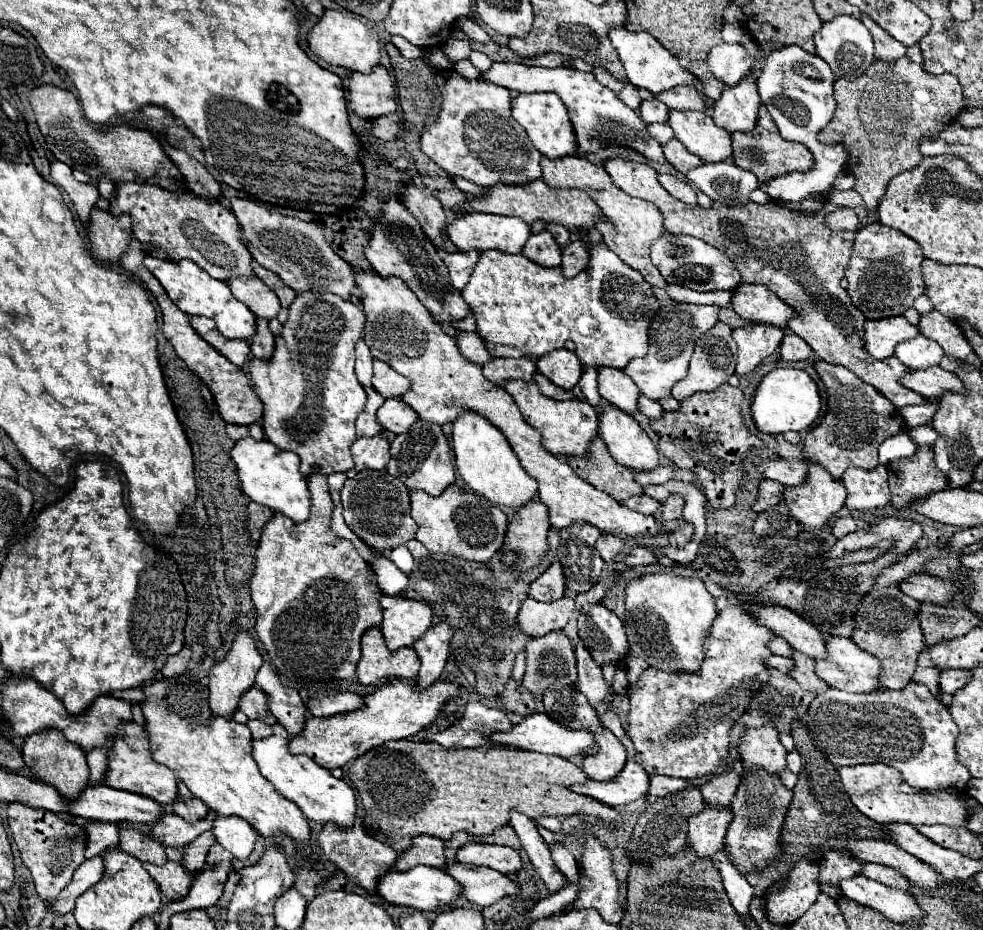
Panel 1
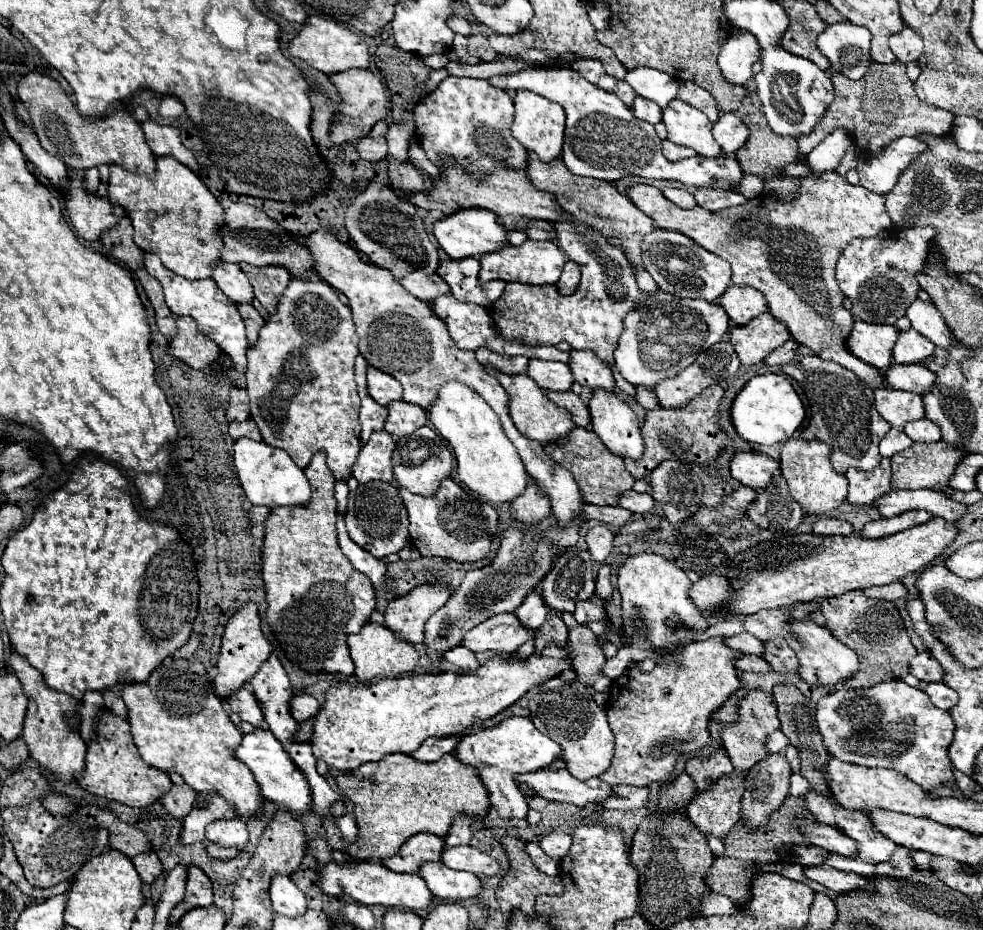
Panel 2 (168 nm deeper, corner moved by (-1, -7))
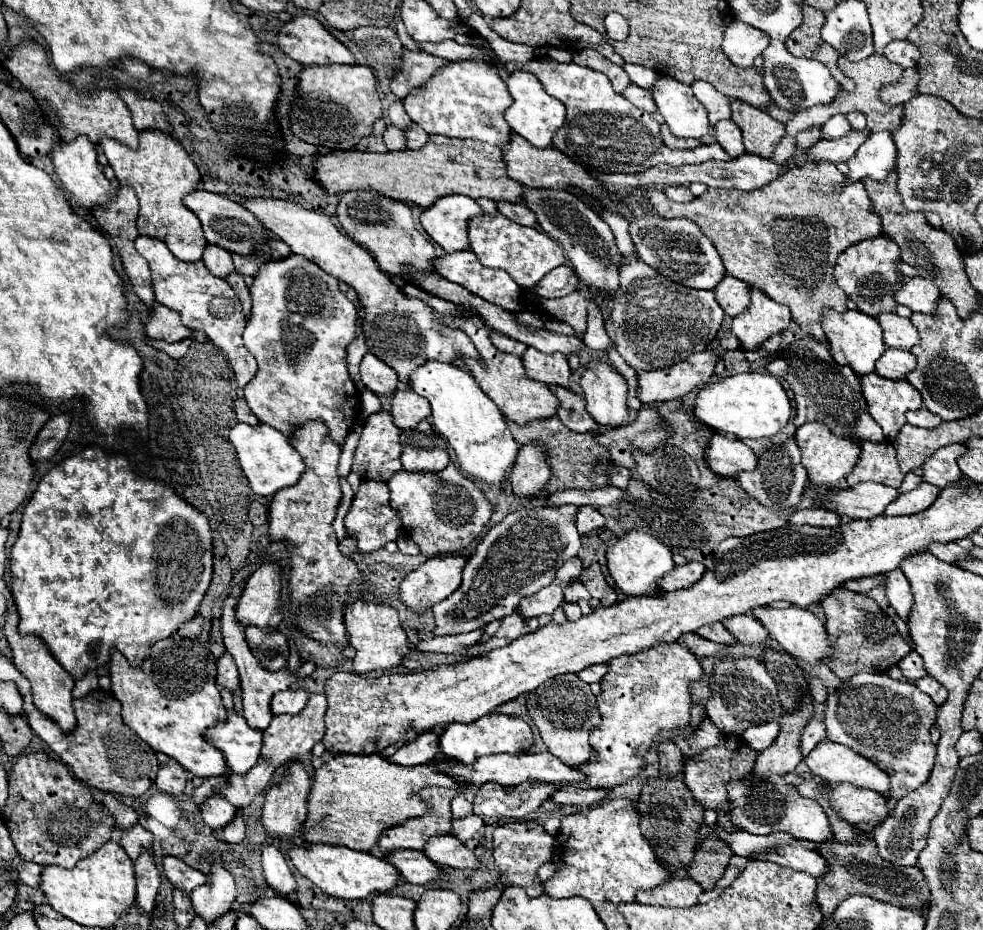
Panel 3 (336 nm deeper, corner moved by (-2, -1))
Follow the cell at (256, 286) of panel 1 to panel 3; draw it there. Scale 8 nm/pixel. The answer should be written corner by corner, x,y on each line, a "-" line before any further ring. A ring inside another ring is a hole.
207,244
205,252
203,252
203,262
209,268
209,272
219,276
219,278
227,278
229,272
235,270
233,262
231,262
231,254
221,246

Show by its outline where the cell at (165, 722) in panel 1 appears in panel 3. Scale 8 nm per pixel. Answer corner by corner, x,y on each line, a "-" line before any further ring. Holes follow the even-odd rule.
177,632
171,634
165,640
155,642
151,646
151,656
141,664
141,666
129,666
125,656
119,650
111,650
111,660
109,660
109,678
111,678
111,692
113,696
121,702
121,718
127,726
131,726
133,732
141,740
145,740
153,750
159,750
167,754
169,758
175,758
183,768
187,768
191,774
209,778
209,776
219,776
221,772
227,770
227,764
223,760
223,752
213,748
203,740
203,732
207,726
217,724
225,720
227,710
221,702
221,694
217,688
215,680
215,658
213,654
199,642
199,640
189,640
181,638

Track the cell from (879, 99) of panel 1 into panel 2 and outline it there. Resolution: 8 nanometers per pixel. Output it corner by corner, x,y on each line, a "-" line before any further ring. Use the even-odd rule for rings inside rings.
872,62
860,80
850,80
842,74
836,74
832,78
832,84
836,98
828,106
824,118
810,134
798,138
798,148
802,156
806,156
816,144
820,144
828,134
832,134
838,128
844,128
850,134
854,146
858,146
862,154
880,154
888,146
888,142
900,136
924,136
924,134
944,136
952,130
954,114
944,108
936,108
922,102
916,96
914,84
906,74
906,64
902,62
894,64

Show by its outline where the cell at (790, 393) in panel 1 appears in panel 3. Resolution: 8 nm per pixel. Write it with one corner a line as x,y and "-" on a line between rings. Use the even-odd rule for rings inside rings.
747,372
723,378
715,384
707,384
695,398
693,414
713,430
727,432
743,438
767,438
777,434
791,416
791,404
787,392
779,380
771,374

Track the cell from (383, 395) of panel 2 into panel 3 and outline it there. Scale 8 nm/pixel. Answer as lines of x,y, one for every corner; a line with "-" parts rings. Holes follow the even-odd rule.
367,352
361,360
361,366
359,366
359,374
361,374
361,380
363,384
375,392
375,394
393,394
397,390
397,384
399,384
399,378
395,374
395,370
391,366
387,366
385,362
381,362
375,354

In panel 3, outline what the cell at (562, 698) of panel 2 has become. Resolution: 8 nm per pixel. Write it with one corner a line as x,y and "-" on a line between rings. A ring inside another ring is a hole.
571,674
555,676
555,680
547,680
547,684
541,684
539,688
535,688
535,692
529,692
525,698
529,716
537,724
541,738
553,756
557,756
569,766
587,764
589,760
593,760
587,732
599,726
599,710
595,704
595,696
589,690
589,684
583,684
583,680

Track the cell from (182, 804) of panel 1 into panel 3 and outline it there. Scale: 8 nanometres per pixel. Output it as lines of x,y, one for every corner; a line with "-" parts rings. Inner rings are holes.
169,760
167,764
159,766
157,778
155,778
155,786
171,796
181,796
185,792
185,784
187,784
187,772
185,768
177,762
177,760

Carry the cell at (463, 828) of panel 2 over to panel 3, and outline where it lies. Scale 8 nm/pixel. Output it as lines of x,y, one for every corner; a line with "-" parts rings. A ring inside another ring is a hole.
471,786
465,788
465,792
459,792
455,796
455,800
451,802
451,810
453,810
453,818
465,818
471,814
471,802
473,802
473,792

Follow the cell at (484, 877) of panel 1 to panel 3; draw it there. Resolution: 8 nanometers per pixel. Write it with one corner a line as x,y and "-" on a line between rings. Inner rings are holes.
393,850
387,854
387,862
397,868
401,878
411,884
427,884
441,878
439,866
431,864
417,850

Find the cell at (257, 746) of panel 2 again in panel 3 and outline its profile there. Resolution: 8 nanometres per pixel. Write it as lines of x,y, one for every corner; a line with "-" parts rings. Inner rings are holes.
235,710
227,712
227,720
205,730
205,740
225,754
227,768
235,774
249,772
257,764
263,734
249,728
247,720

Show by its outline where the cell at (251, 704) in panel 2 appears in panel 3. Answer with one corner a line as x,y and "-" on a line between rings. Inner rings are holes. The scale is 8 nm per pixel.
227,652
217,660
217,682
221,688
229,688
231,692
235,692
239,688
237,668

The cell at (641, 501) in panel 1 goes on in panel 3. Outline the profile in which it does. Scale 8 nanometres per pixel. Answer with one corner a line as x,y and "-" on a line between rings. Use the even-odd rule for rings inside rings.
531,506
521,508
497,526
493,526
477,546
463,570
461,586
443,602
433,606
437,620
435,636
461,634
463,630
477,630
485,624
513,614
521,596
531,596
539,588
553,582
559,558
563,562
577,556
581,536
575,528
577,506

